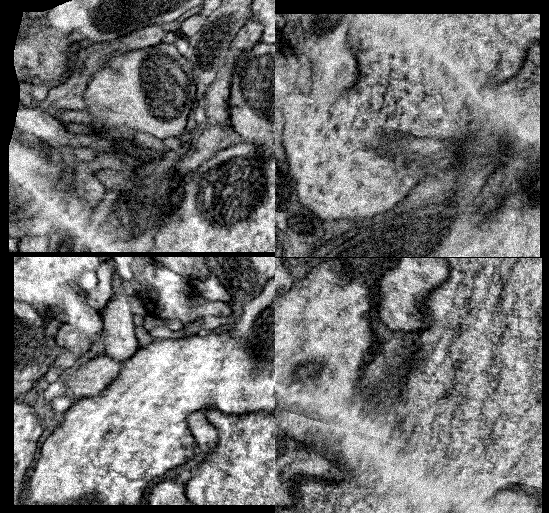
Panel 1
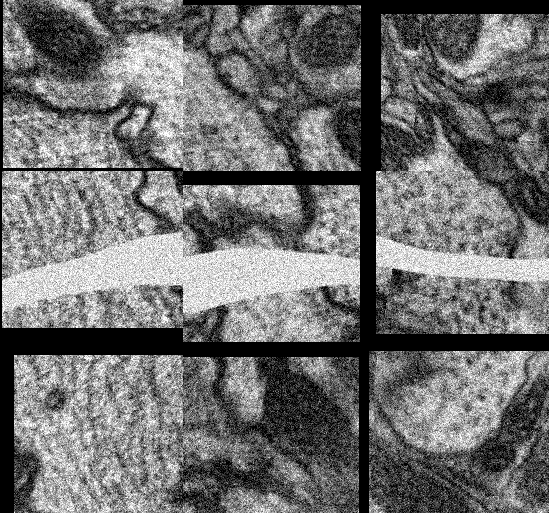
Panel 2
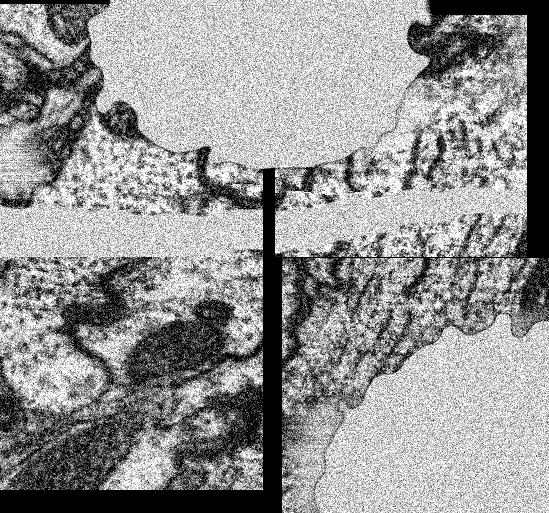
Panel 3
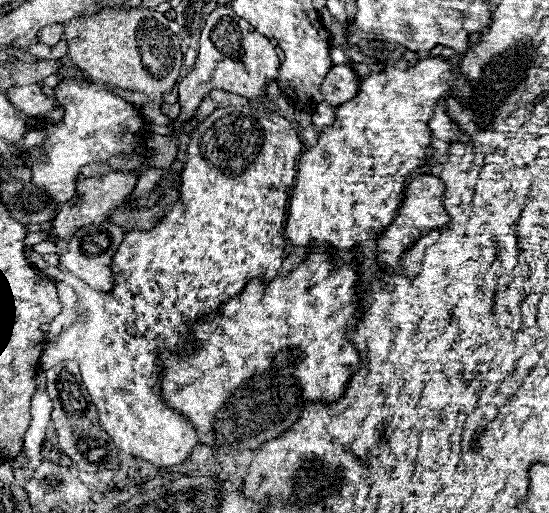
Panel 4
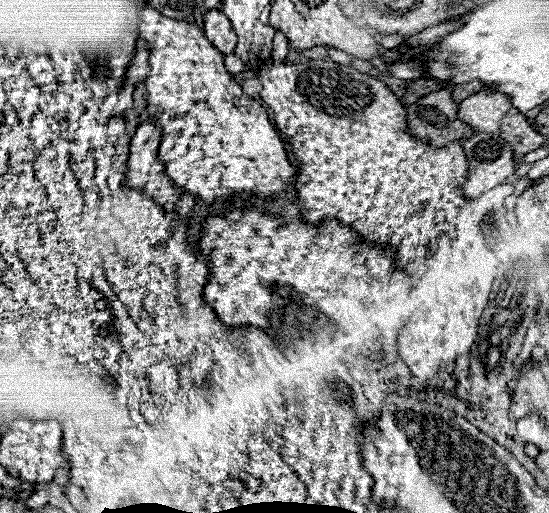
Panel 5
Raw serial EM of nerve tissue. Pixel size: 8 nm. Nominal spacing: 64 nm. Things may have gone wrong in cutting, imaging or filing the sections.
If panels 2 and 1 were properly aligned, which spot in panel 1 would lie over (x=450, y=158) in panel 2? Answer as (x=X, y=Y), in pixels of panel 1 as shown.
(x=184, y=221)

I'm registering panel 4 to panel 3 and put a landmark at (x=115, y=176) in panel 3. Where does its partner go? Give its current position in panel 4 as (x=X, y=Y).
(x=211, y=227)

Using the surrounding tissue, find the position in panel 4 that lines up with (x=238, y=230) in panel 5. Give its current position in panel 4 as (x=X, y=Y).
(x=316, y=294)

